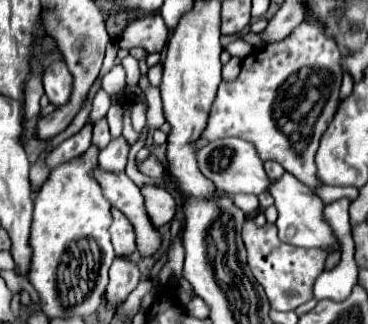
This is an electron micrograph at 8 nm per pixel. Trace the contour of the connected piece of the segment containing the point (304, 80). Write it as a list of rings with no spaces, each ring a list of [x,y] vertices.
[[[311,23],[299,25],[291,37],[255,49],[241,61],[241,73],[235,81],[221,81],[209,123],[203,133],[205,141],[223,137],[243,137],[251,141],[263,161],[273,159],[317,191],[323,183],[317,177],[315,153],[319,139],[331,123],[341,87],[341,53],[335,41]]]

